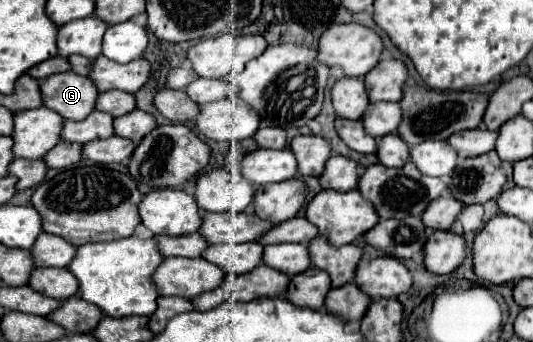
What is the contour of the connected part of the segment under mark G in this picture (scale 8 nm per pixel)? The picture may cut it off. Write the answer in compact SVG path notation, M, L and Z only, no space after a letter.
M71 71L47 77L41 85L41 93L45 107L51 107L63 119L73 121L81 121L91 111L95 111L95 103L99 97L99 89L89 77Z

